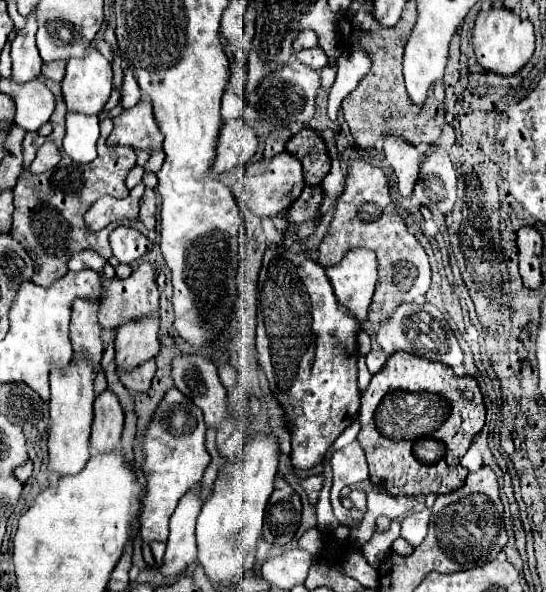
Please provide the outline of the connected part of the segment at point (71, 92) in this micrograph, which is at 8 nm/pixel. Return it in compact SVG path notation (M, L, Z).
M93 47L85 57L69 59L67 73L61 83L67 111L97 115L103 111L111 95L113 69L111 63Z

